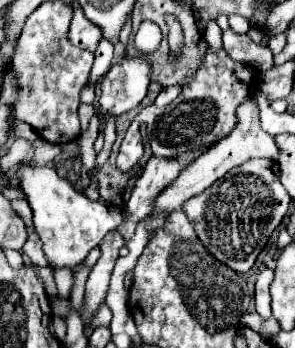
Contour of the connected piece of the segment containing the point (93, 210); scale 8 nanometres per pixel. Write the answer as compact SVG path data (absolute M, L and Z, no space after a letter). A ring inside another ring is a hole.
M22 163L22 167L16 171L16 177L18 187L34 213L34 227L44 243L44 253L52 269L74 269L110 229L116 229L122 223L122 211L116 205L90 201L84 193L76 191L68 179L62 179L54 167L32 167L30 163Z

